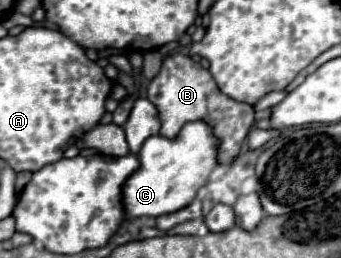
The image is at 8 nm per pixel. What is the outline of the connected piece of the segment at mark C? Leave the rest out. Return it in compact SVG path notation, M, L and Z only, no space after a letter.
M205 120L187 122L175 138L165 138L161 134L147 138L141 146L141 154L139 154L141 166L139 166L139 170L133 172L131 178L127 178L127 182L123 184L123 202L125 202L127 214L129 216L155 216L157 218L161 214L177 212L177 210L189 206L193 202L197 190L207 184L209 174L219 164L219 160L217 160L219 146L221 146L221 140L213 134L213 128Z

